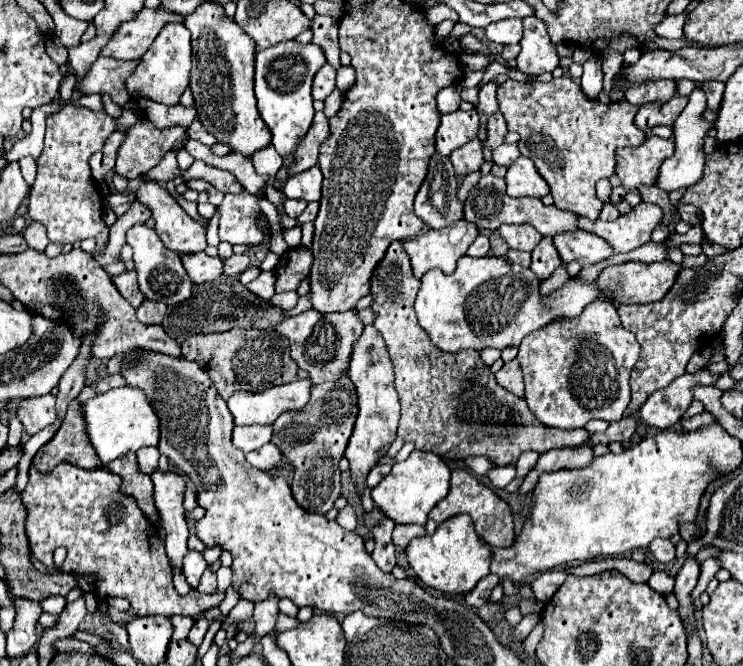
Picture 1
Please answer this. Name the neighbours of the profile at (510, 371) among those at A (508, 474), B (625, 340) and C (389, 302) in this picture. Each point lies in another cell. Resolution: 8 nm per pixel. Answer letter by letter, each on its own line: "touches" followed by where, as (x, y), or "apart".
A: apart
B: touches (522, 376)
C: touches (506, 387)

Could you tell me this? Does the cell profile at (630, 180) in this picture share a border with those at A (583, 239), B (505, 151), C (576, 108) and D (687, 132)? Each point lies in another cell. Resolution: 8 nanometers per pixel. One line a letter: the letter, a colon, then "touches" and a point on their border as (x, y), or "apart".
A: apart
B: apart
C: touches (625, 148)
D: touches (665, 159)

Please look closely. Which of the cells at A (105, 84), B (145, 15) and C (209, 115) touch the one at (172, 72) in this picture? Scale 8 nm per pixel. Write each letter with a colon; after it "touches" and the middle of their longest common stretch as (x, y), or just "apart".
A: touches (129, 78)
B: touches (157, 35)
C: touches (190, 51)

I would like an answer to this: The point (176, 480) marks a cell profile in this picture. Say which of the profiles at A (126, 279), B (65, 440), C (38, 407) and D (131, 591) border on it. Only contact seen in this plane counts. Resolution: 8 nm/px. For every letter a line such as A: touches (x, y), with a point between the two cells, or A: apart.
A: apart
B: apart
C: apart
D: touches (167, 557)

